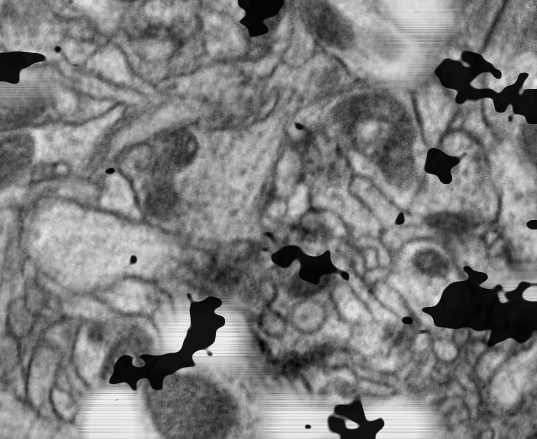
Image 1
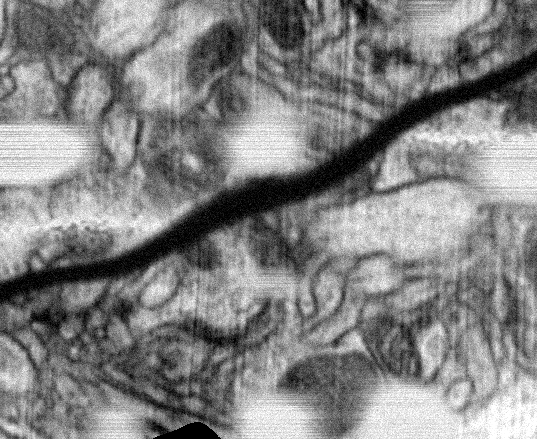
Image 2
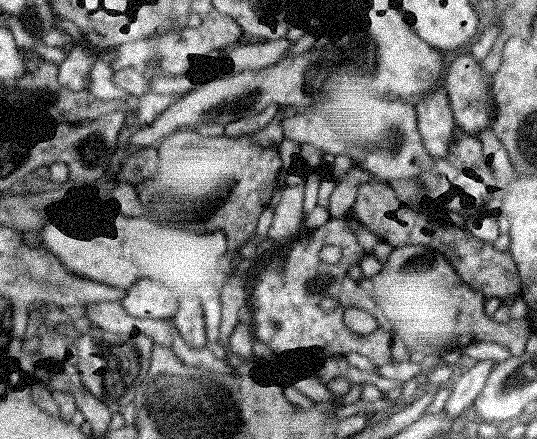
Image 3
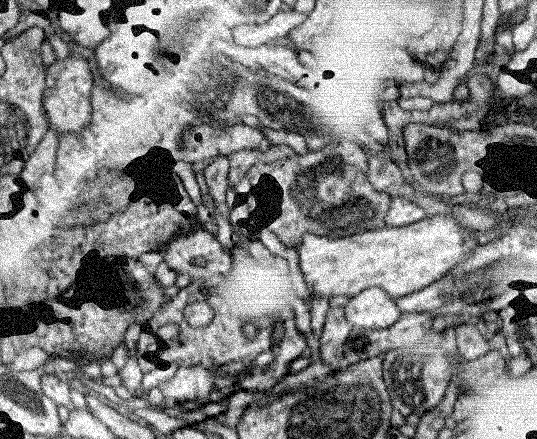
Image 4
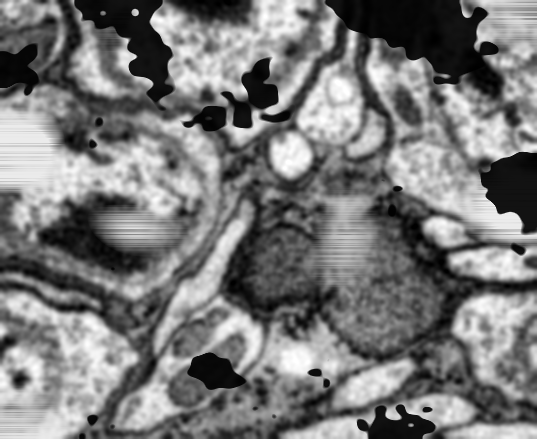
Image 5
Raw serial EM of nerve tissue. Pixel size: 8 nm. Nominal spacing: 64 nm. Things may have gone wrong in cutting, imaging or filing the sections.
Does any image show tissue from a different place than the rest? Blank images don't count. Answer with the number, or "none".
5

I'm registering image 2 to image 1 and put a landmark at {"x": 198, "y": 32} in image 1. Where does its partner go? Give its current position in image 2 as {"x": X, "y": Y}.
{"x": 359, "y": 59}

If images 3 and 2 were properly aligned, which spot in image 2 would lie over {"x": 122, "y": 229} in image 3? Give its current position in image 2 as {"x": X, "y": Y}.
{"x": 394, "y": 204}

